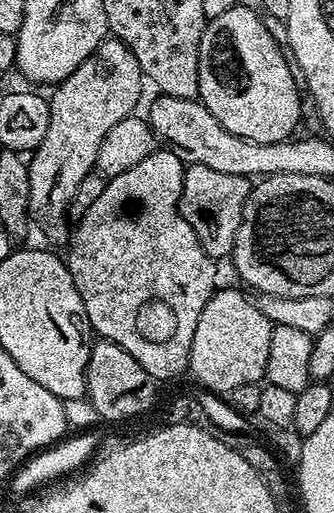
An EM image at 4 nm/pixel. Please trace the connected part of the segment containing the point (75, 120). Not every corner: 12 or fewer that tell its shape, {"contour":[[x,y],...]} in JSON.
{"contour":[[107,37],[50,94],[28,216],[53,247],[146,79]]}

